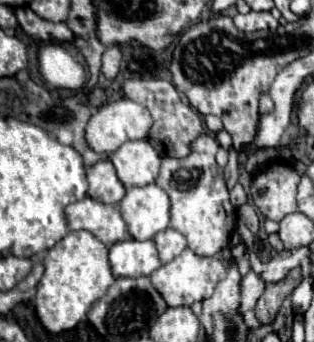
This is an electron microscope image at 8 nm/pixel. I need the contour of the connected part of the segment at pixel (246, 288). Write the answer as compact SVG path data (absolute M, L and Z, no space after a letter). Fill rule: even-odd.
M249 271L247 277L241 279L241 313L255 309L255 303L263 293L263 289L265 289L263 279L257 277L253 271Z

